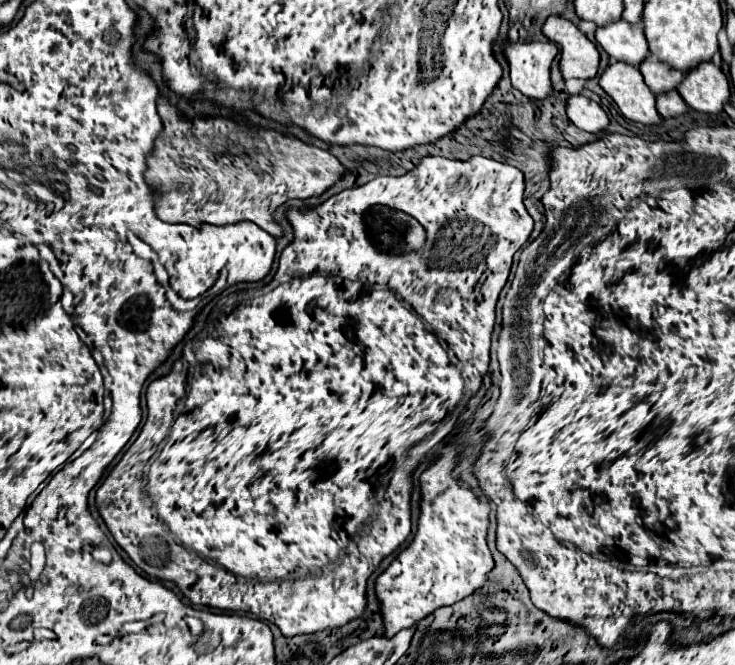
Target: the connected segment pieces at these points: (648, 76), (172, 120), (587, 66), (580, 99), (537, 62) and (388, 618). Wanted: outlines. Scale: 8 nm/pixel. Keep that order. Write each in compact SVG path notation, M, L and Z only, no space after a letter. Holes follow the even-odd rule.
M648 56L644 64L640 64L640 72L648 84L648 88L658 96L668 90L676 90L678 84L684 80L682 72L670 70L666 64L660 64L656 56Z
M160 98L158 112L164 124L162 134L156 138L156 148L152 156L148 156L148 170L146 180L148 184L152 178L158 182L152 188L160 192L160 200L156 202L156 210L160 220L164 222L184 222L184 224L232 224L240 220L250 220L258 224L262 230L270 232L274 238L282 234L280 226L272 220L272 212L292 200L292 198L310 198L322 194L328 186L336 182L336 178L344 172L340 162L328 152L316 146L308 146L298 142L292 135L283 135L273 129L260 129L248 132L242 126L234 126L228 122L188 122L176 114L176 108L170 106L166 100ZM234 146L236 154L230 152Z
M550 16L542 28L542 32L560 44L562 58L560 58L560 70L566 80L570 78L594 78L600 68L600 52L594 42L586 38L584 32L576 28L566 18Z
M580 94L570 96L568 100L568 118L586 132L604 132L610 124L606 112L594 100L588 100Z
M512 42L506 48L512 84L532 100L546 100L554 94L550 64L556 56L552 42Z
M448 446L440 458L420 476L422 504L418 532L410 546L378 576L376 594L382 604L386 624L384 636L392 636L402 628L420 622L440 606L450 606L484 584L494 560L486 546L488 500L478 500L468 488L450 476L458 448Z

